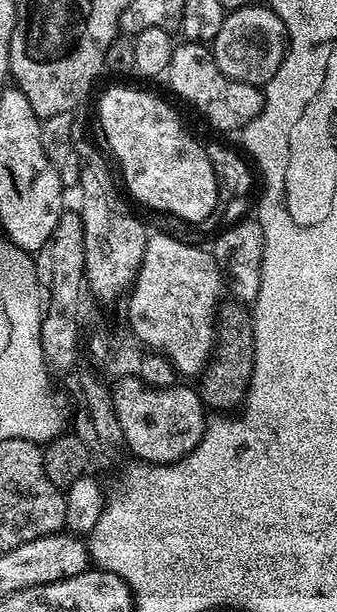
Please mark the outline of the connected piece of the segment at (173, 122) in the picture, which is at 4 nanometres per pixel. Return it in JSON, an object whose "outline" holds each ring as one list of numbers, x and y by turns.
{"outline":[[113,86,110,90,105,90,101,94,101,99,97,102,97,118,101,121,101,130,105,133,105,138,109,141,109,150,117,157,117,162,121,165,121,174,125,177,124,189,129,189,128,197,132,199,134,203,142,202,145,206,150,206,153,210,162,210,165,214,174,214,177,218,182,218,185,222,201,222,204,218,209,218,213,214,213,209,218,209,218,194,217,194,217,180,216,173,213,170,212,160,208,158,208,154,205,151,205,146,202,143,197,143,195,139,189,135,187,127,181,123,181,118,164,102,161,98,156,98,153,94,148,94,145,90,136,90,133,86]]}

